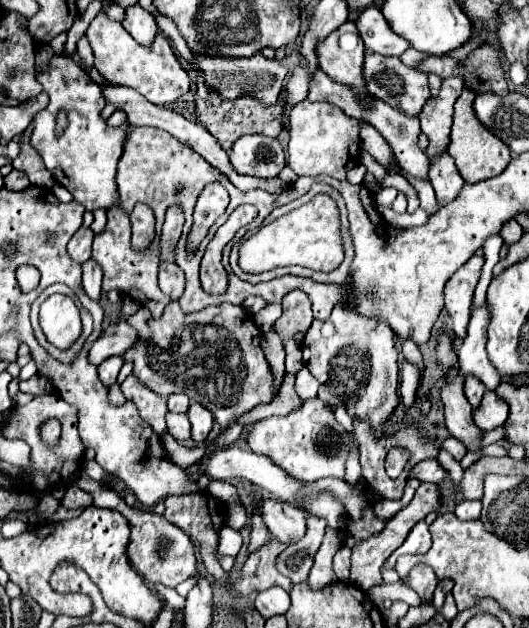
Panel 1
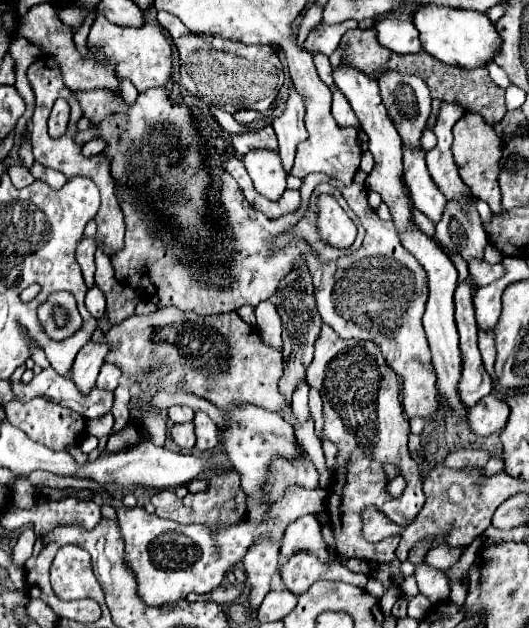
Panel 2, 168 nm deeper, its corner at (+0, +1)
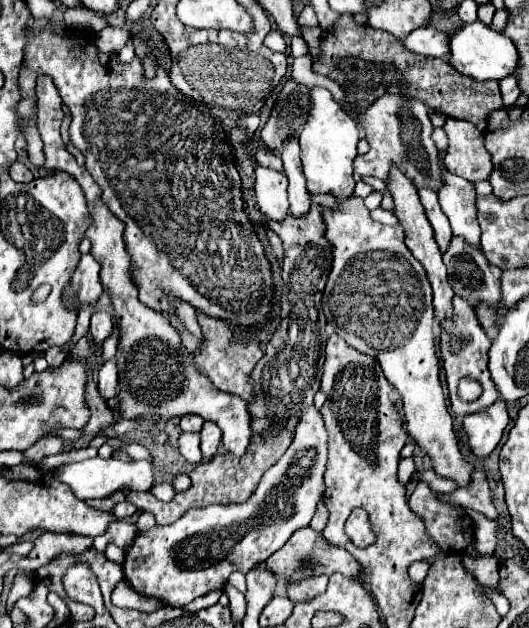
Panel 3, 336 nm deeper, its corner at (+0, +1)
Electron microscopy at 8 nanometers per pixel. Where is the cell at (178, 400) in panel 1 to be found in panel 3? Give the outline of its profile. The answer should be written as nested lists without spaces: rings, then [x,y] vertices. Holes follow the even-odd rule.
[[[185,415],[179,421],[181,431],[201,431],[201,425],[203,425],[203,419],[197,415]]]

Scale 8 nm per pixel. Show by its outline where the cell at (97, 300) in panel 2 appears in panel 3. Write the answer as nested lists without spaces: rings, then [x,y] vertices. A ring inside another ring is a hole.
[[[95,311],[93,317],[91,317],[91,331],[89,331],[91,333],[91,339],[95,343],[103,343],[109,337],[111,327],[113,327],[111,315],[105,313],[105,311]]]

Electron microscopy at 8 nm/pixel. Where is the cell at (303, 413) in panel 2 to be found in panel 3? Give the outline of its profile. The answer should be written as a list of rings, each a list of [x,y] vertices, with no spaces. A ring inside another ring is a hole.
[[[311,405],[301,415],[297,423],[293,443],[285,451],[285,455],[275,463],[269,473],[263,475],[253,497],[239,505],[209,505],[203,509],[189,509],[179,521],[171,525],[155,525],[147,531],[139,531],[133,543],[125,549],[125,581],[143,597],[159,599],[165,607],[183,607],[199,595],[205,595],[213,589],[221,589],[233,571],[247,573],[261,561],[267,561],[277,549],[281,549],[293,531],[309,525],[317,503],[323,499],[325,483],[323,471],[327,465],[327,431],[321,421],[321,411]]]

